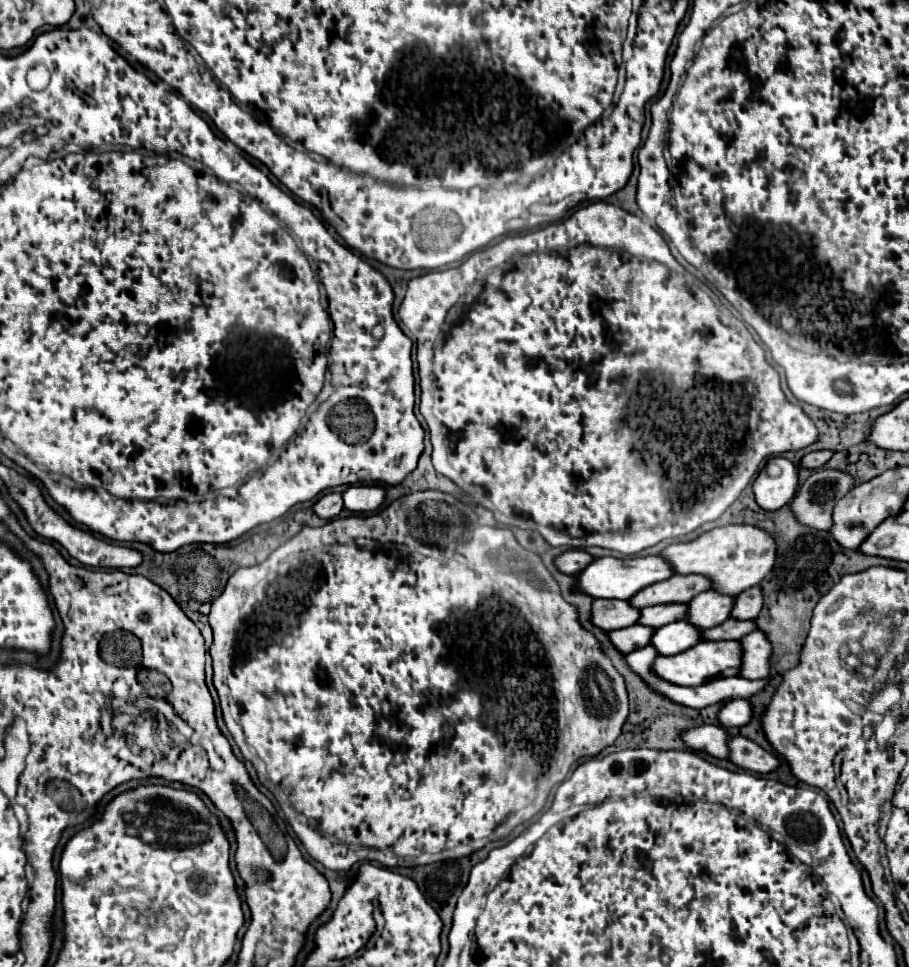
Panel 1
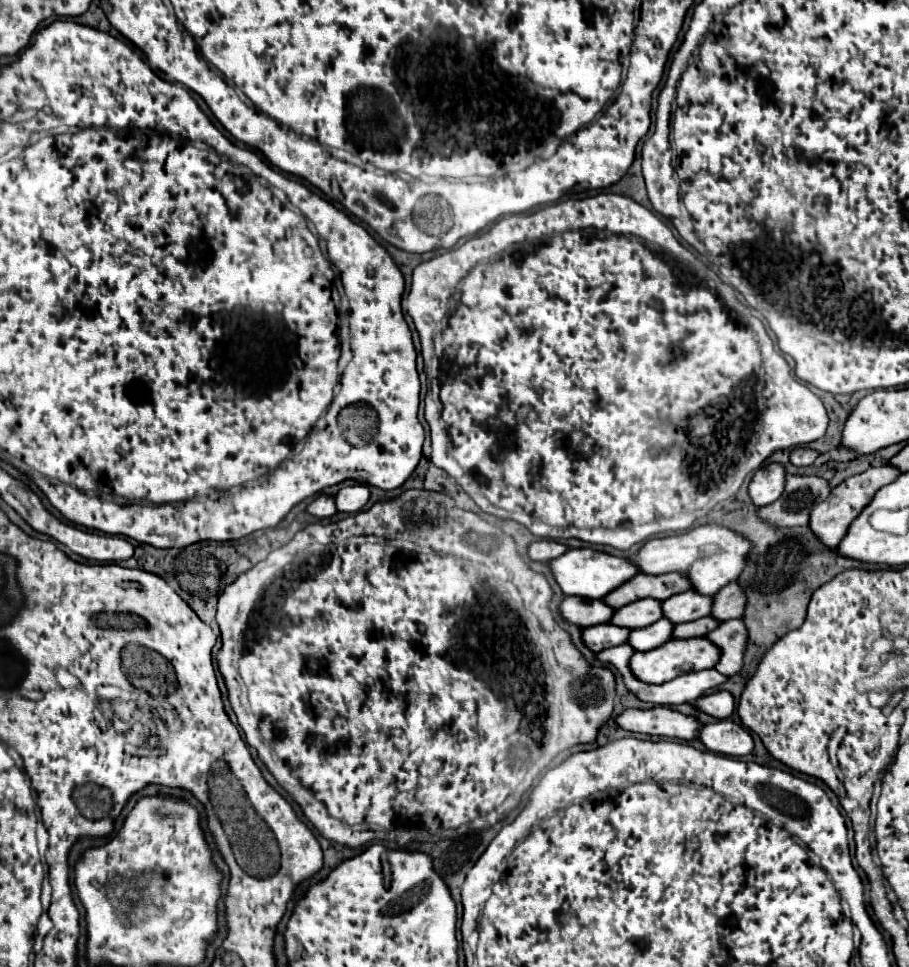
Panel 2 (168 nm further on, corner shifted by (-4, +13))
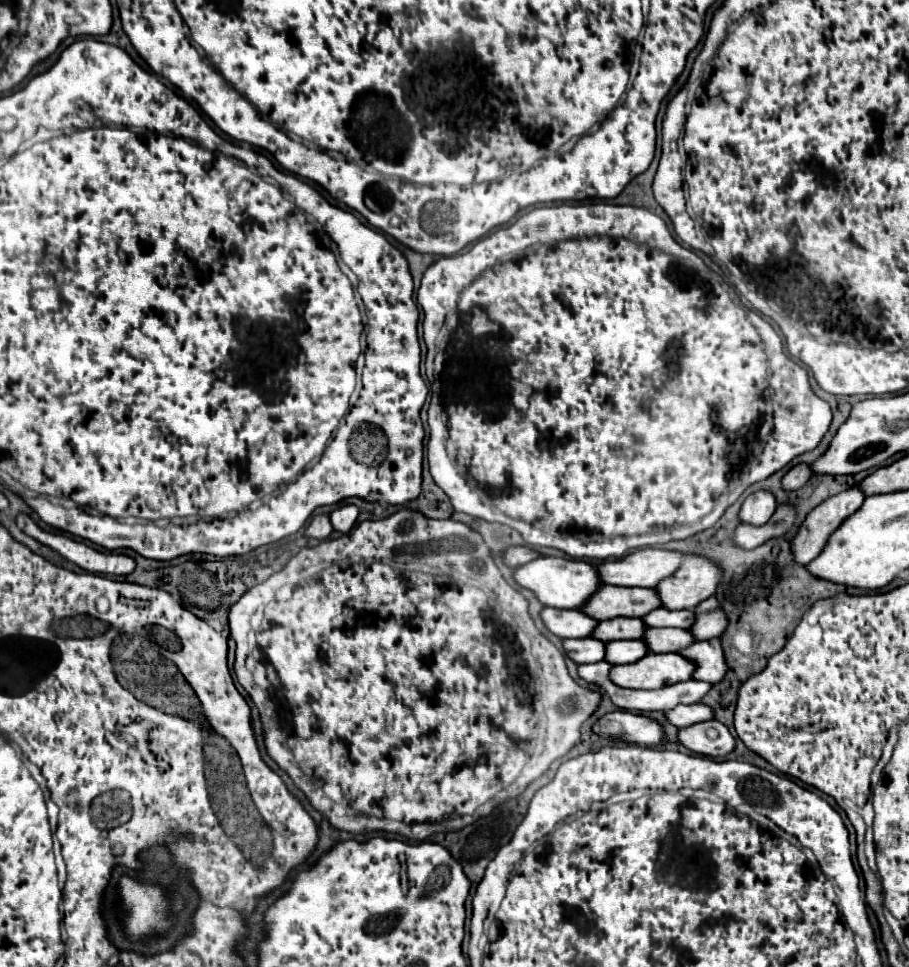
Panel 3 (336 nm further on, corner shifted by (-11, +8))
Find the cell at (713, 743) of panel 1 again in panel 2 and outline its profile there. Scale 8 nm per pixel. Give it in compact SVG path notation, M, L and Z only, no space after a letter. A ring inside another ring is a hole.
M655 706L649 710L623 710L615 718L617 726L629 732L641 732L649 736L667 736L681 740L695 740L695 730L699 730L699 722L691 716L679 714L667 706Z

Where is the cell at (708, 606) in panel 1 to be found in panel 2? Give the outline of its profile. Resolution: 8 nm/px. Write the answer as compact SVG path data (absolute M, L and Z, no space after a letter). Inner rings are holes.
M687 590L683 594L675 594L661 602L663 618L673 624L699 620L711 614L711 598L695 594L695 590Z

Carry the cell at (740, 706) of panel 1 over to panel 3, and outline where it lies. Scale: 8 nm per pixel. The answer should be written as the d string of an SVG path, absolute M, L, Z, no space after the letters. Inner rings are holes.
M692 703L692 705L680 705L674 711L666 713L666 719L676 725L676 727L688 727L700 721L710 721L714 719L714 709L712 707L704 707L704 703Z

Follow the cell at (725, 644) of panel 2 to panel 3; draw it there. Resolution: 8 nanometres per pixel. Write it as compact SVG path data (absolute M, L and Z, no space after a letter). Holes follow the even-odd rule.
M720 637L696 641L692 647L682 651L680 655L688 655L698 667L694 671L694 679L702 679L708 683L720 683L726 677L726 657L722 651Z

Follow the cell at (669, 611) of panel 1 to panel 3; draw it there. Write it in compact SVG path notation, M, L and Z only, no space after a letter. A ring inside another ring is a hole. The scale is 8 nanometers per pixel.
M608 619L598 625L592 637L600 641L616 641L616 639L642 639L642 631L646 631L646 623L642 619Z

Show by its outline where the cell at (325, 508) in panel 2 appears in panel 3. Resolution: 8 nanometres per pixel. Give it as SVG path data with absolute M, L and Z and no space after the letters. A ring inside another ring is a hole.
M322 513L322 515L316 515L316 517L310 521L310 525L308 525L308 529L306 529L306 537L326 539L326 537L328 537L332 531L334 531L334 529L332 529L330 517Z

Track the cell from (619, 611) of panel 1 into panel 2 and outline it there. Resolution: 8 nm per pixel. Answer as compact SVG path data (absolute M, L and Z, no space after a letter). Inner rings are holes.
M563 598L563 602L559 604L559 612L565 622L579 628L603 624L613 614L613 610L609 606L603 606L601 600L587 602L583 598Z

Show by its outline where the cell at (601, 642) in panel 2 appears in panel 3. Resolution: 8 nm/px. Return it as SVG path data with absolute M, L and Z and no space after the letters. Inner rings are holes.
M594 637L586 639L564 639L564 649L570 659L574 659L578 665L582 663L596 663L602 661L606 655L606 643Z

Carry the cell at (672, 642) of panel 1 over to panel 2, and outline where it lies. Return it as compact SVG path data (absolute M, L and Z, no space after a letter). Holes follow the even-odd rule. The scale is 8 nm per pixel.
M661 618L659 622L655 622L655 626L647 626L643 630L631 630L627 644L637 652L647 652L671 640L671 632L673 632L673 624Z

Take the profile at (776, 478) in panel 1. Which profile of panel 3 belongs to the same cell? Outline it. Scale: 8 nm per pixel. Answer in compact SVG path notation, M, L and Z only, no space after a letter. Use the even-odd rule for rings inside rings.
M756 491L752 495L746 497L746 501L742 503L740 509L740 519L744 523L752 523L752 525L764 525L776 511L778 501L770 491Z

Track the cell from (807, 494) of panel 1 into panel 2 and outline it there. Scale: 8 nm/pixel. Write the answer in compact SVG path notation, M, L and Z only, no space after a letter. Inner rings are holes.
M787 476L783 496L777 502L759 508L757 516L773 528L807 526L811 508L823 502L829 492L831 488L827 488L821 478Z

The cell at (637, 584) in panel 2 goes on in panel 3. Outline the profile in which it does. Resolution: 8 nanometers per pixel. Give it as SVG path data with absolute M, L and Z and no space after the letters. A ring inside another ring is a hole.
M602 585L582 611L598 621L606 621L614 617L644 617L658 607L662 607L662 603L658 603L658 591L654 589Z

